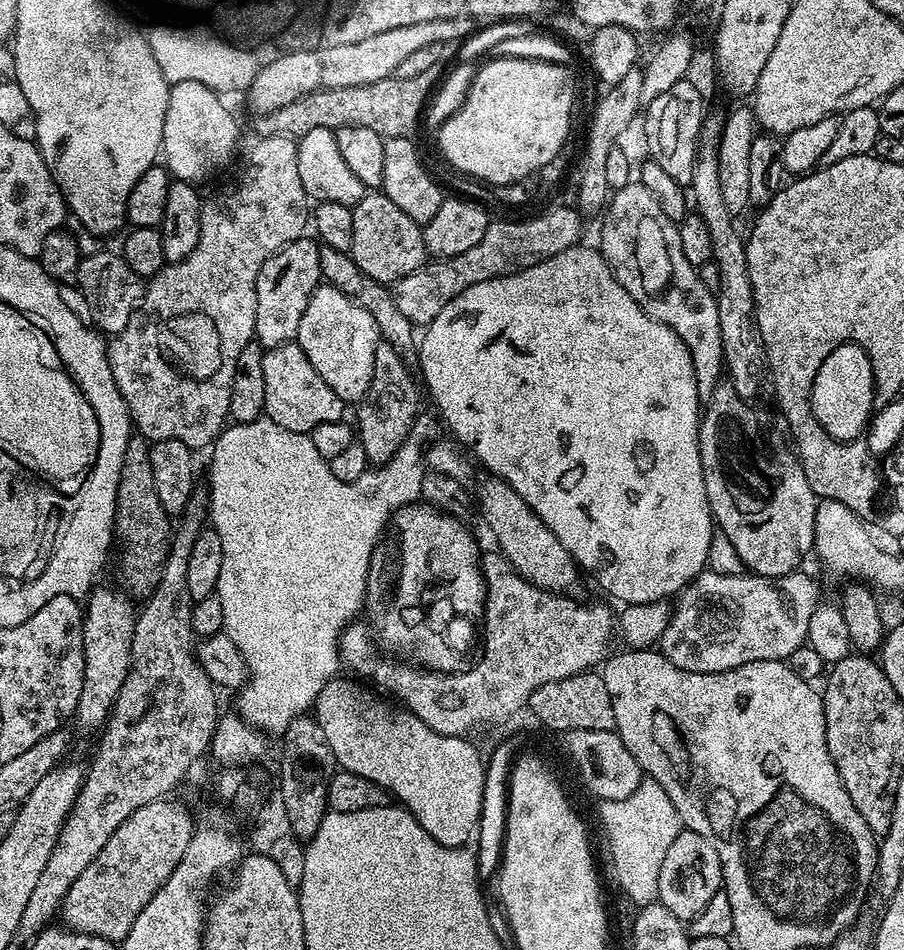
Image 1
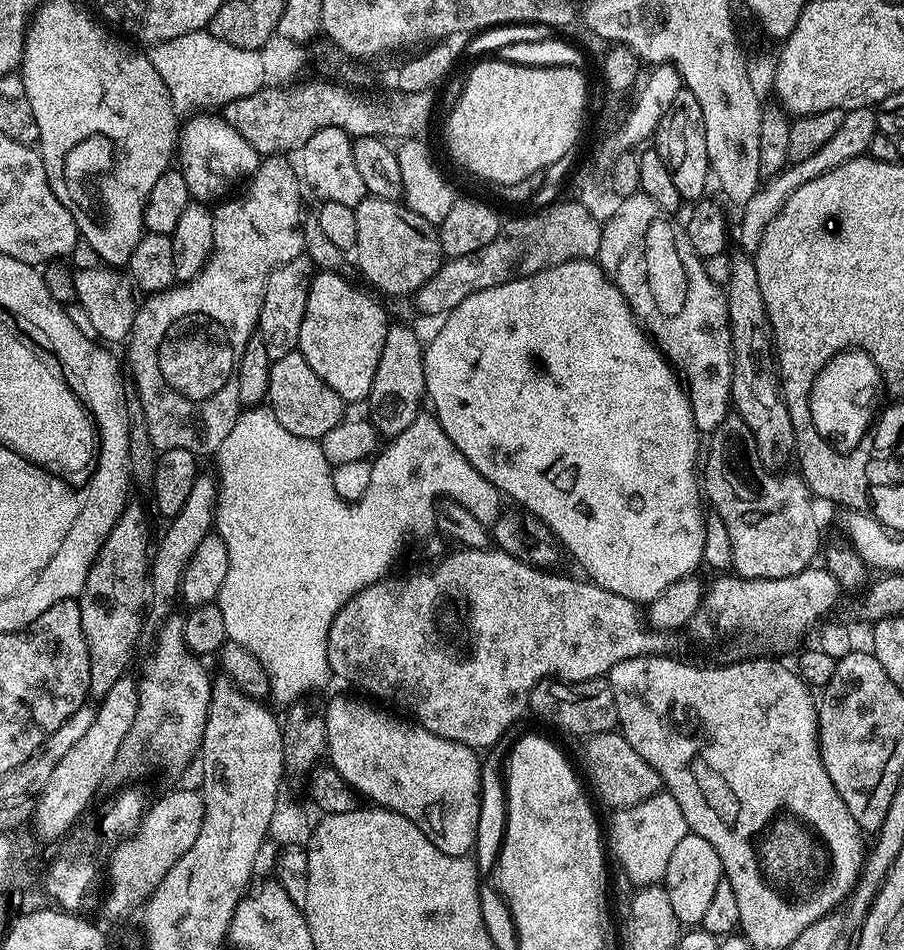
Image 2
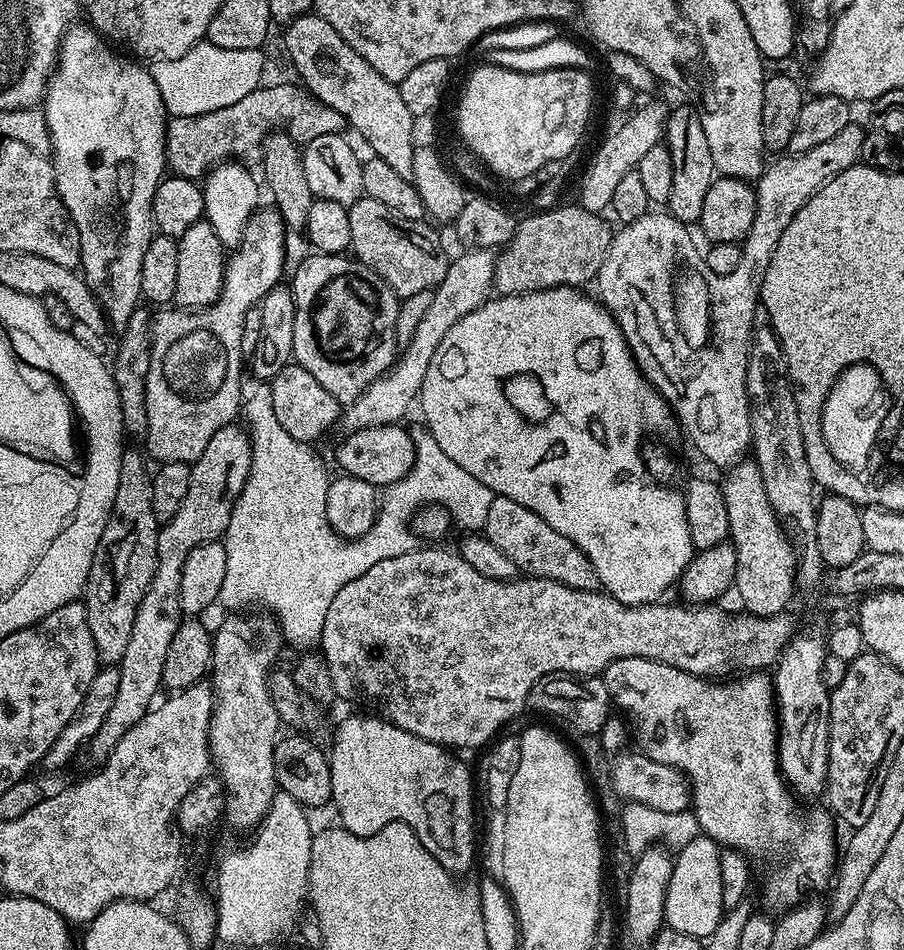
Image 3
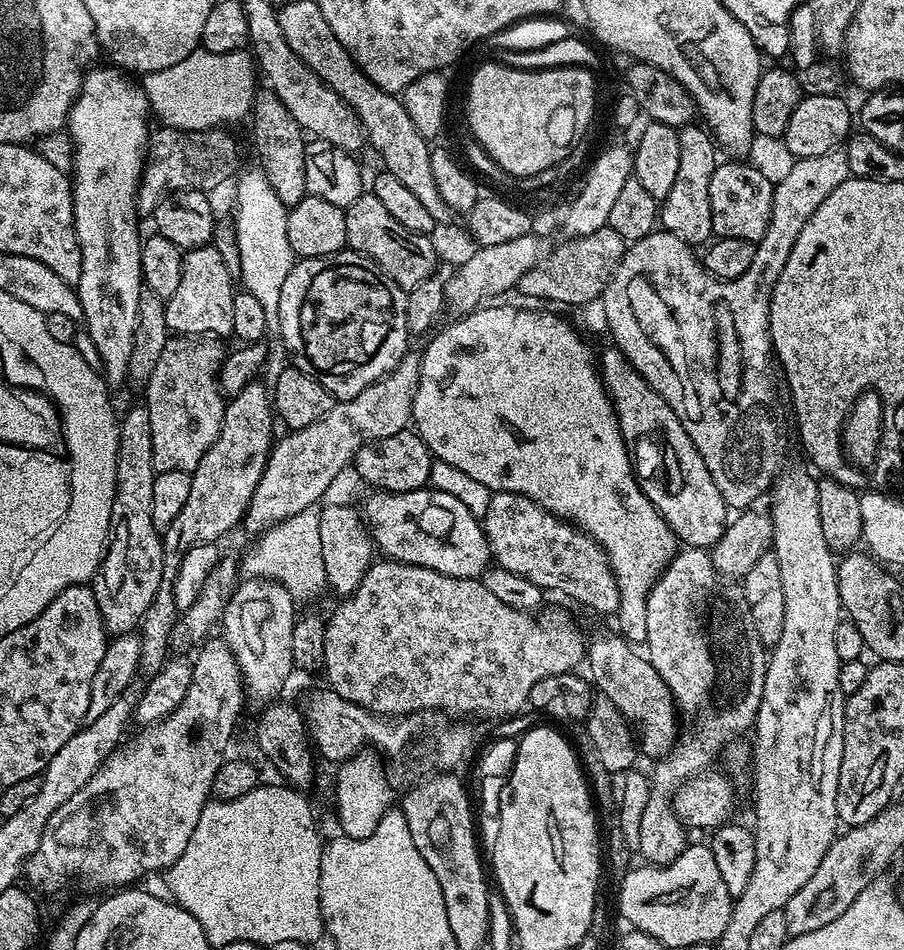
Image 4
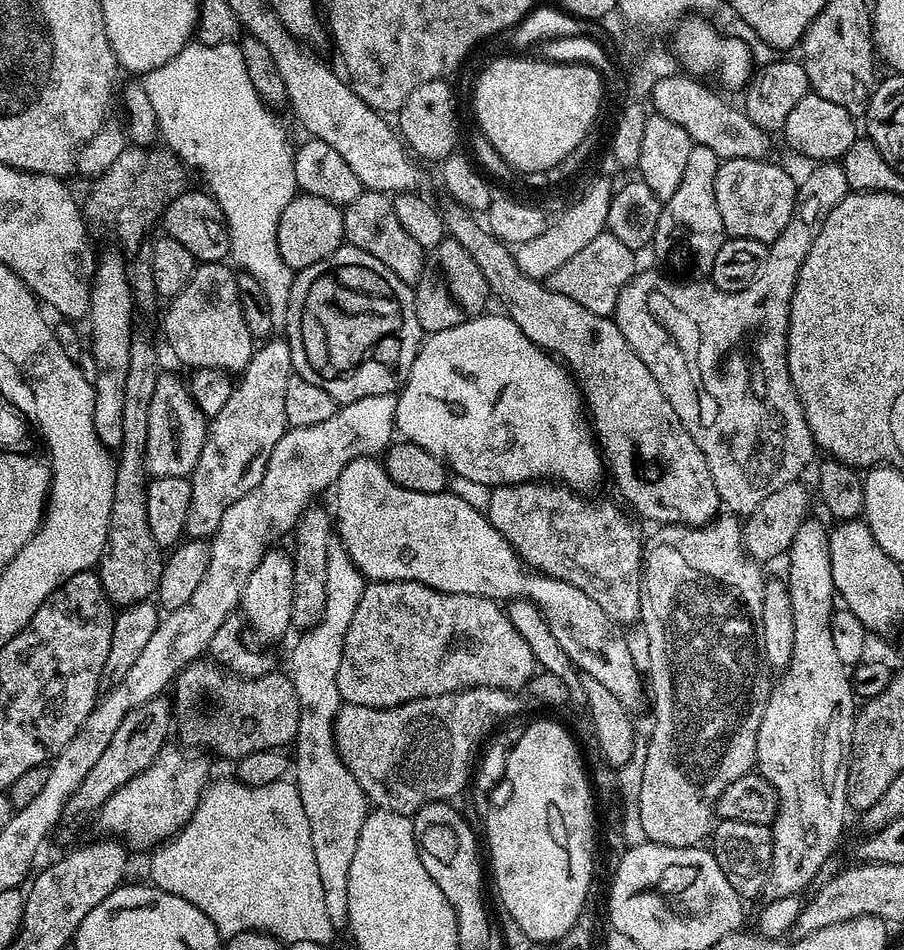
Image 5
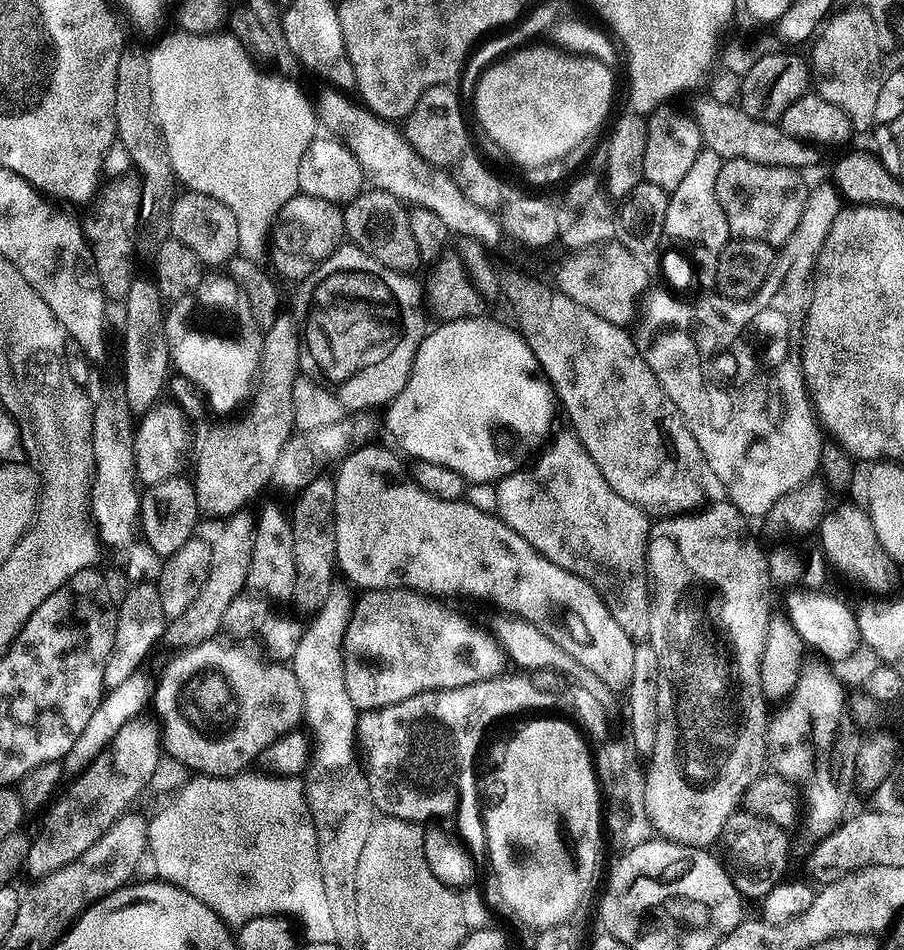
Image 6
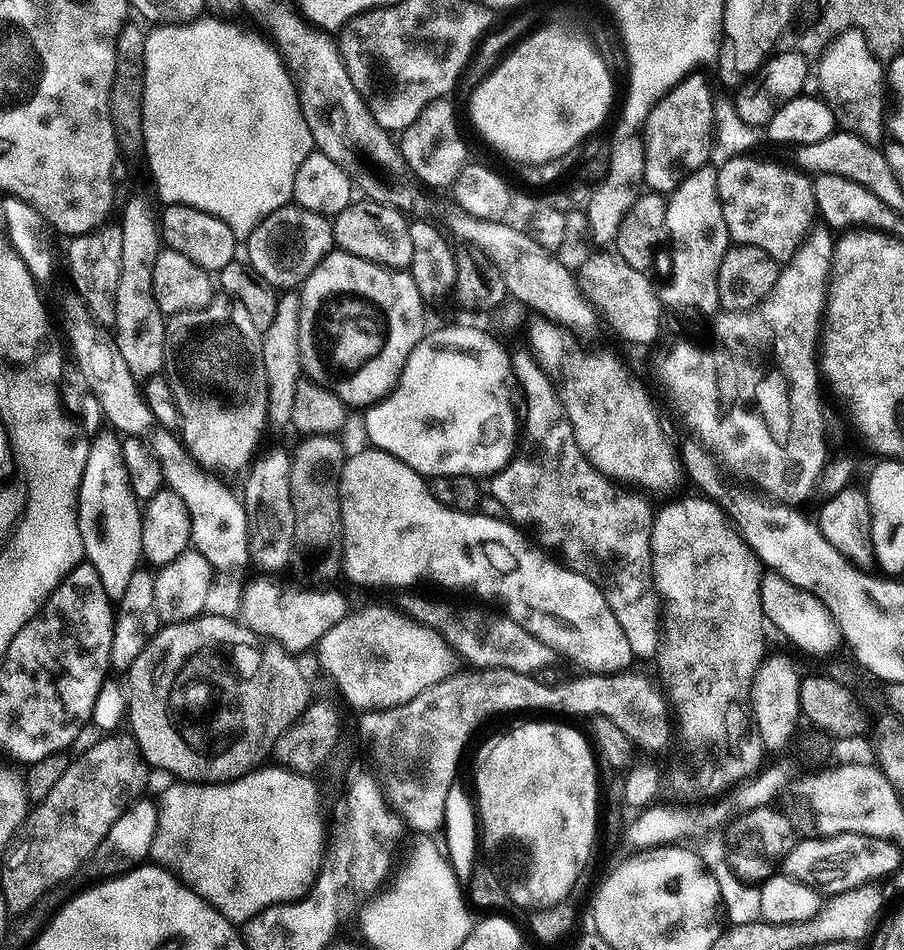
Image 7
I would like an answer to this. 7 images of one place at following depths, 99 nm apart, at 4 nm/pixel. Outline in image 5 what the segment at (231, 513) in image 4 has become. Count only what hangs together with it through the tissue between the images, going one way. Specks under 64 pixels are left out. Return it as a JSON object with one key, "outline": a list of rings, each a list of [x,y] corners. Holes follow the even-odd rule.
{"outline":[[[268,338],[264,344],[255,349],[250,362],[244,371],[239,373],[230,398],[226,398],[226,406],[218,410],[218,414],[208,420],[208,433],[202,446],[202,454],[198,454],[198,462],[191,474],[190,514],[186,514],[185,533],[192,538],[211,538],[216,535],[222,522],[222,514],[242,498],[242,494],[250,494],[258,482],[262,482],[262,474],[266,474],[266,462],[270,462],[270,454],[274,446],[278,446],[278,438],[287,432],[286,418],[286,382],[292,377],[292,355],[287,339]]]}

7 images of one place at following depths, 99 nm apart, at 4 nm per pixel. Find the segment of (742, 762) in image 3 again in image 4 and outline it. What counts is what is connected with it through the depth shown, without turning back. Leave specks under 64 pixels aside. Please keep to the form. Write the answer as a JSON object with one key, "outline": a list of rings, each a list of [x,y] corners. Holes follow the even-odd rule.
{"outline":[[[596,636],[586,644],[586,668],[592,671],[590,680],[599,695],[610,698],[617,704],[638,737],[638,748],[651,758],[659,758],[672,749],[678,735],[678,709],[672,699],[672,692],[662,682],[658,670],[623,636]]]}

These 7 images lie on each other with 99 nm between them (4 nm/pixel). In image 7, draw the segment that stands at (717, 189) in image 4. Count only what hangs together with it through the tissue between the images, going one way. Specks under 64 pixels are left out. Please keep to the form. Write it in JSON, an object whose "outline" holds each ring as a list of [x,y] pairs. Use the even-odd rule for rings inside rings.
{"outline":[[[756,154],[730,159],[730,162],[716,168],[716,177],[718,198],[722,202],[722,214],[726,218],[729,241],[733,245],[754,246],[777,262],[792,260],[813,227],[812,219],[817,219],[818,216],[813,181],[799,167],[787,168],[786,165],[775,164],[772,160],[759,160]]]}

